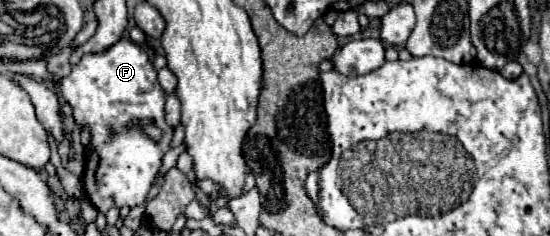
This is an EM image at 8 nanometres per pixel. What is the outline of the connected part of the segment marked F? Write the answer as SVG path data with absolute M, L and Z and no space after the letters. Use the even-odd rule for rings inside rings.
M122 38L102 54L84 54L72 72L60 80L60 92L72 106L74 120L92 132L84 174L84 190L92 204L100 212L108 212L112 206L132 208L142 204L172 140L172 128L164 122L166 94L156 80L146 46ZM144 122L154 122L162 130L158 142L144 132ZM94 180L98 186L96 192Z

